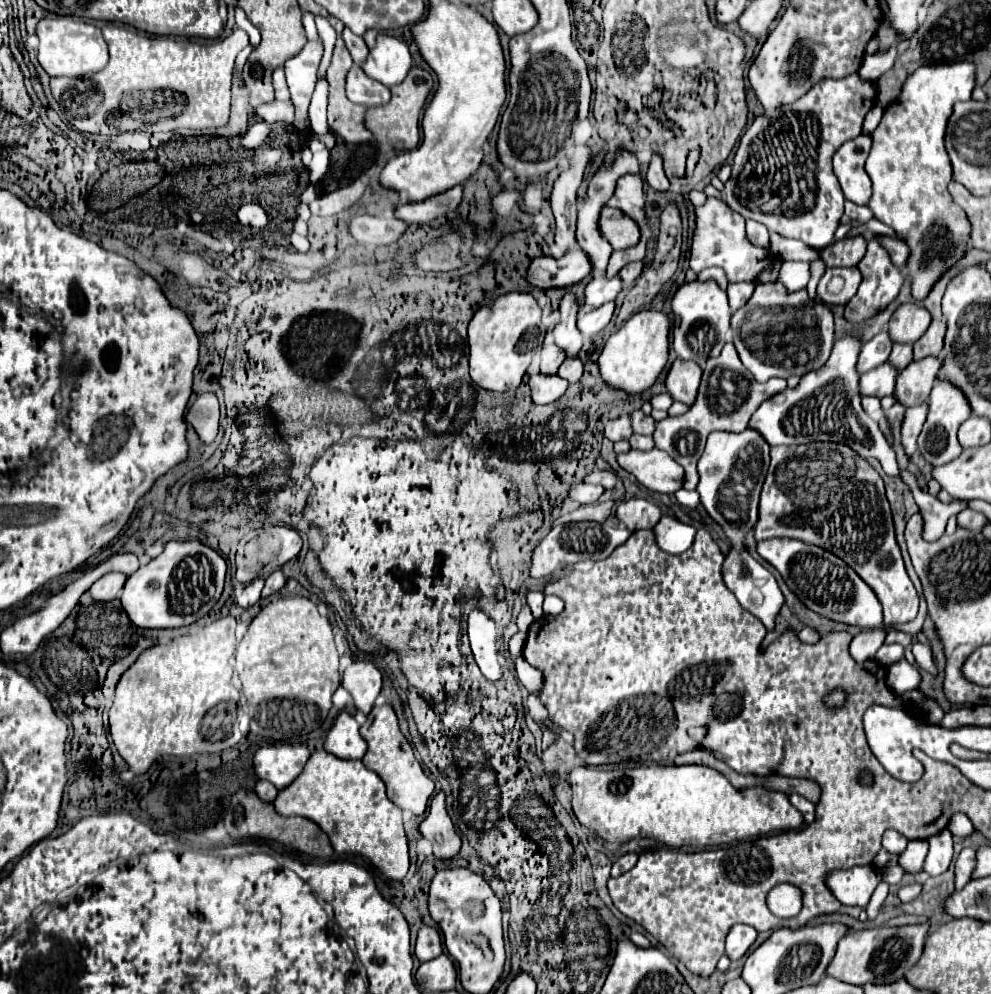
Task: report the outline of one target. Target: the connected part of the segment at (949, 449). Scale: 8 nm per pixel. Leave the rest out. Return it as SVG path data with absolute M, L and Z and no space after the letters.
M937 381L931 391L931 397L929 397L929 415L927 415L927 421L919 435L919 451L923 453L923 457L933 465L941 465L941 463L947 463L947 461L959 457L959 453L963 449L957 441L957 429L969 417L971 417L971 405L969 405L965 393L951 381Z

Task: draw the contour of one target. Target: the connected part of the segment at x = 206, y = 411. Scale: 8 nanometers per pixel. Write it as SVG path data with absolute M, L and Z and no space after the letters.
M203 393L189 407L185 421L193 425L203 445L211 445L219 433L219 403L213 393Z

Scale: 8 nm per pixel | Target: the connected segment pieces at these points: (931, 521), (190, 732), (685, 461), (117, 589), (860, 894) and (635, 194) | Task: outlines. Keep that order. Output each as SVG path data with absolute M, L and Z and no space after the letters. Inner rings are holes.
M909 481L909 487L911 487L911 493L919 505L919 513L923 513L923 521L925 521L925 539L927 541L937 541L943 533L945 533L945 525L947 525L947 519L953 515L953 513L959 513L963 509L967 509L967 503L951 503L951 505L945 505L941 501L937 501L933 495L921 491L915 481L911 483Z
M223 617L223 619L217 619L215 623L211 623L209 627L205 627L203 631L195 633L195 635L183 635L179 637L177 641L171 641L171 643L159 643L159 645L153 645L149 649L145 649L139 659L123 673L123 677L119 679L119 685L117 685L117 691L115 691L115 703L109 710L109 725L110 736L113 737L113 743L119 751L119 755L127 761L129 765L129 773L131 775L139 775L139 773L147 773L147 769L151 767L151 763L157 759L157 757L165 757L165 755L173 755L173 757L189 757L189 755L195 755L195 753L217 753L217 751L223 751L223 749L229 749L233 747L239 739L241 739L241 731L237 727L237 723L231 723L229 719L233 719L233 705L237 705L239 701L239 691L235 687L231 687L231 677L233 677L233 667L229 665L229 657L233 655L235 651L235 617Z
M725 345L721 355L707 361L707 367L703 371L703 379L699 385L699 393L695 403L689 407L687 413L679 417L667 417L657 423L653 439L655 447L667 451L683 469L685 469L685 489L695 489L699 475L697 475L697 461L705 449L707 435L713 431L733 431L739 433L747 427L747 421L751 415L759 409L763 401L773 397L775 393L783 391L787 387L785 379L769 379L767 383L757 383L751 373L741 365L737 351L733 345ZM717 375L719 383L711 383L711 377ZM725 377L725 381L723 381Z
M113 571L113 573L107 573L103 575L101 579L97 579L89 593L95 601L113 601L119 597L123 585L127 581L127 575L125 573L119 573L119 571Z
M875 865L871 867L851 867L835 869L827 875L825 885L829 885L835 899L845 907L865 909L877 883L882 880L882 870Z
M641 175L623 177L623 181L619 181L619 189L615 191L615 197L611 197L611 201L607 205L621 209L623 213L627 213L631 219L637 221L637 225L641 227L641 233L649 233L649 227L645 223L645 213L643 213L645 193L643 193Z

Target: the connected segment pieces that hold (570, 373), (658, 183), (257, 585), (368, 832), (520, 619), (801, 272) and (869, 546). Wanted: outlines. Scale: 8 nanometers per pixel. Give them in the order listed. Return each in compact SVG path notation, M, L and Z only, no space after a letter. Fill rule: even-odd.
M567 357L559 367L559 377L567 379L569 383L579 381L581 375L583 375L583 361L579 357Z
M653 153L653 159L649 163L649 171L647 171L647 183L657 189L657 191L667 191L669 183L667 183L667 177L665 177L665 171L663 171L663 159L661 155Z
M255 579L255 581L247 583L247 585L239 591L239 595L237 595L239 607L247 609L247 607L255 605L255 603L261 599L261 589L263 589L263 579Z
M315 751L303 773L285 789L279 791L273 801L279 815L301 815L315 821L331 839L331 845L337 853L357 853L367 859L389 879L401 881L409 871L409 853L407 853L407 837L403 831L401 809L389 801L385 795L385 785L377 773L369 771L361 761L343 761L333 757L327 751Z
M528 605L523 606L516 620L519 631L527 632L534 621L530 607Z
M785 263L783 269L781 269L781 275L779 275L779 281L791 289L791 291L797 291L797 289L803 289L809 281L809 263Z
M815 441L809 445L771 449L771 465L767 479L763 483L759 519L755 523L755 539L761 541L769 537L795 537L801 539L803 543L813 543L835 553L877 593L883 605L885 623L907 623L915 619L919 609L919 597L905 571L903 557L895 539L883 479L869 465L869 461L857 455L851 447L843 443L835 445L831 441L829 443Z

